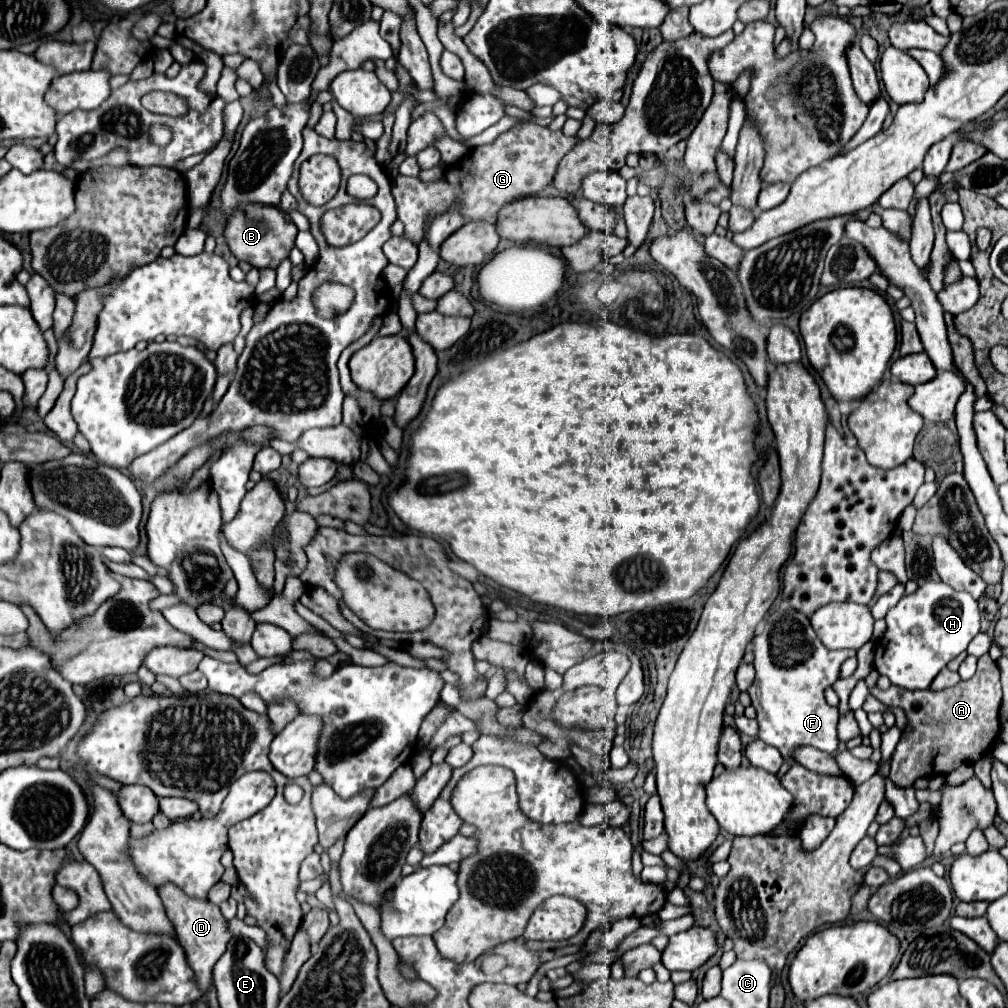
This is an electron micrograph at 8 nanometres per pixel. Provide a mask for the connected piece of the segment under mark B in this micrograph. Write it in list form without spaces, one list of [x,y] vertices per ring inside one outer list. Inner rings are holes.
[[[240,208],[236,216],[232,216],[232,224],[224,230],[224,238],[238,260],[252,264],[254,268],[278,268],[294,248],[298,228],[292,218],[280,208]]]

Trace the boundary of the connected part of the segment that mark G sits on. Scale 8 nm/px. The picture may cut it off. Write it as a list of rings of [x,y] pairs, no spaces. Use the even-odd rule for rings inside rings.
[[[524,122],[500,134],[492,144],[472,148],[460,162],[448,166],[444,176],[436,182],[398,176],[392,184],[392,196],[396,200],[398,220],[404,224],[404,236],[412,244],[420,246],[426,222],[442,216],[454,204],[460,206],[460,214],[466,222],[496,222],[504,204],[524,196],[534,196],[552,186],[560,160],[578,142],[580,140],[576,136],[566,136],[562,130],[550,130],[548,126],[540,126],[536,122]]]

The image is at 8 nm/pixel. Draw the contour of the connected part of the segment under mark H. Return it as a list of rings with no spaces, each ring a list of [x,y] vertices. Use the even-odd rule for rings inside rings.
[[[926,582],[914,594],[906,594],[894,608],[886,614],[888,628],[884,636],[876,642],[874,668],[888,676],[892,684],[906,690],[924,690],[936,678],[936,674],[960,652],[966,650],[968,642],[980,632],[980,612],[978,602],[968,592],[958,592],[944,582]]]

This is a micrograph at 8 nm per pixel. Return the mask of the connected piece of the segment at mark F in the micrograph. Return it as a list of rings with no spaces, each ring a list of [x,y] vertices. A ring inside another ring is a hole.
[[[788,606],[766,614],[766,620],[756,630],[752,644],[756,678],[748,688],[748,694],[758,712],[758,738],[776,746],[788,764],[794,764],[790,752],[800,744],[808,744],[830,754],[836,752],[838,708],[826,702],[824,690],[840,678],[840,666],[846,658],[856,656],[856,652],[828,650],[812,630],[810,618]]]

